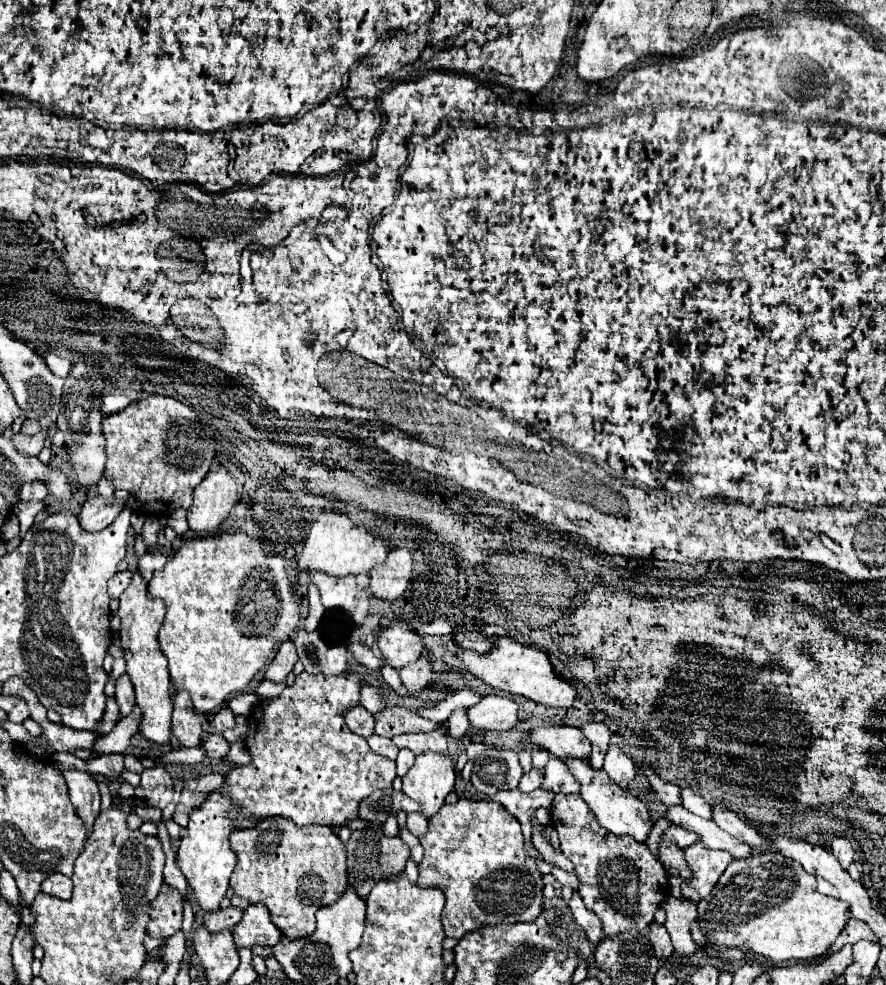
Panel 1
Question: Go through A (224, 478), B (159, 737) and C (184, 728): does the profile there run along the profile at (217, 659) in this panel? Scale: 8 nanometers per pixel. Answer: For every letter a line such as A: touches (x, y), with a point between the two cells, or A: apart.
A: touches (209, 534)
B: touches (160, 628)
C: touches (191, 702)

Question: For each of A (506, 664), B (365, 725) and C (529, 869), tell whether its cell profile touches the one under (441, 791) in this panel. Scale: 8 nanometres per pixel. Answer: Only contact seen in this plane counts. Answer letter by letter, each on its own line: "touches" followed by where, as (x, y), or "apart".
A: apart
B: apart
C: touches (436, 812)

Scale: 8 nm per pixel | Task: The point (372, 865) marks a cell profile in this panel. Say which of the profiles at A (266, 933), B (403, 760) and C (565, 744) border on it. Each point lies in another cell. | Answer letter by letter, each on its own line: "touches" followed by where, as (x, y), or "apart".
A: apart
B: apart
C: apart

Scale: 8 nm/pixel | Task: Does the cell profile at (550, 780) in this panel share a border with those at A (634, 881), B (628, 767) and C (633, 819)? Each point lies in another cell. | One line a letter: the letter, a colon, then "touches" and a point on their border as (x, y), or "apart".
A: touches (567, 794)
B: apart
C: touches (573, 776)

